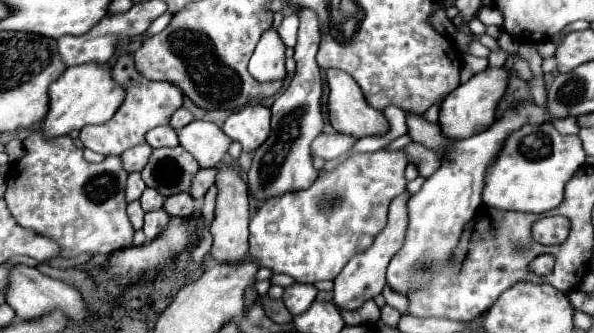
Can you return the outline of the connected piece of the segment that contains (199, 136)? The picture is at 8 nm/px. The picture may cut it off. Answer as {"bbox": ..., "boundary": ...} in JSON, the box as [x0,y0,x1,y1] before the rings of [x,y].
{"bbox":[177,121,233,167],"boundary":[[[191,121],[187,127],[177,131],[179,143],[187,149],[201,167],[217,167],[233,143],[215,123],[211,121]]]}

